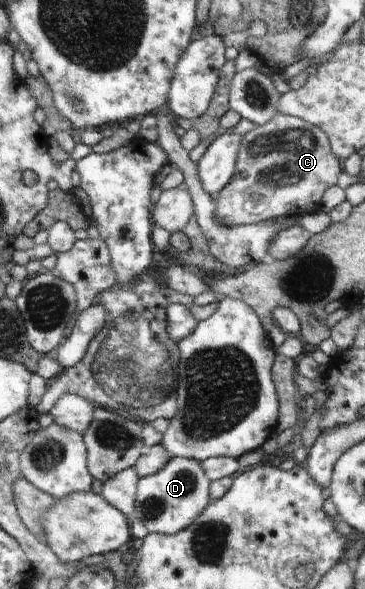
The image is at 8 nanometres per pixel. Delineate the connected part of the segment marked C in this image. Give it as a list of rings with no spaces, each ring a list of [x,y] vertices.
[[[280,113],[273,121],[243,134],[235,175],[219,192],[215,211],[225,225],[255,225],[273,217],[313,213],[321,193],[337,183],[339,173],[341,161],[325,130],[303,118]]]

